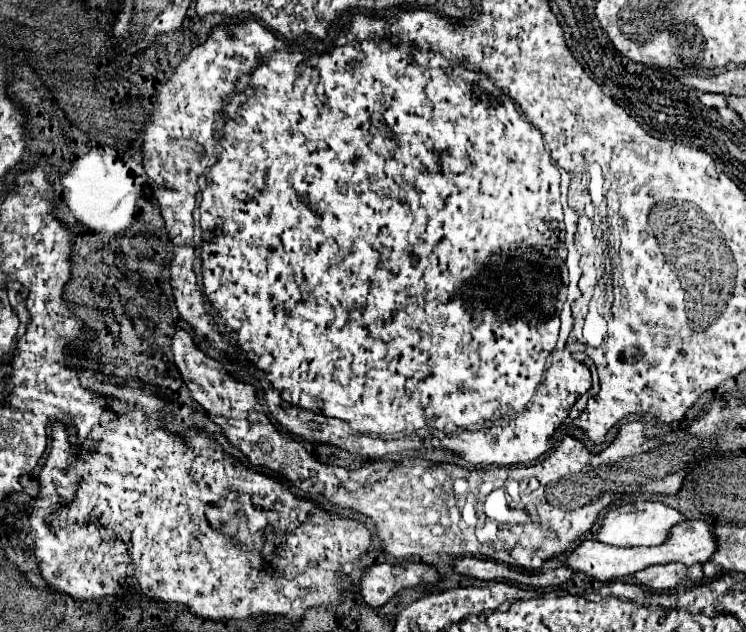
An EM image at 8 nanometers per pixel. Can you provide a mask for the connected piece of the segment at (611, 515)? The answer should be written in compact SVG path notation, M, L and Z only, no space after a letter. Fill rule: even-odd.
M642 501L638 509L628 509L626 505L610 509L596 533L596 539L606 545L614 547L642 547L642 545L660 545L668 537L668 529L676 523L684 521L684 515L664 503L654 503L654 501Z

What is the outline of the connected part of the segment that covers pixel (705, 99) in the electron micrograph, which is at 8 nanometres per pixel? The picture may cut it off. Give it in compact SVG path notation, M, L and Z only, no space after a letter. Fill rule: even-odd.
M696 93L698 101L704 103L704 107L710 107L710 109L718 109L718 107L724 107L726 105L726 97L720 97L720 95L712 95L712 93Z

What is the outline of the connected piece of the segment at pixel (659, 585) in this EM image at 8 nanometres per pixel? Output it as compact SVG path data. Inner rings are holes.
M676 561L664 563L664 565L650 565L650 567L634 573L634 579L640 585L650 587L650 589L658 589L658 591L674 589L686 581L698 583L702 577L704 577L704 573L702 573L700 565L686 567L686 565L680 565Z

